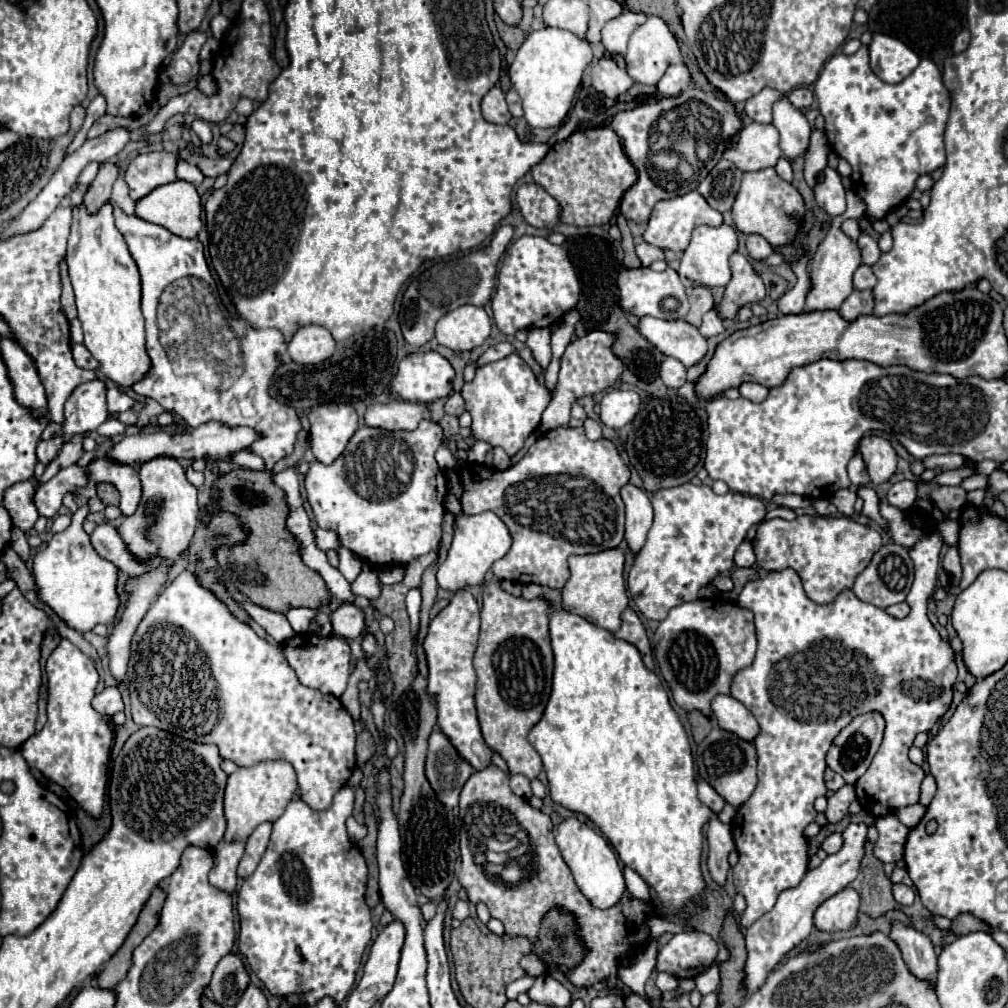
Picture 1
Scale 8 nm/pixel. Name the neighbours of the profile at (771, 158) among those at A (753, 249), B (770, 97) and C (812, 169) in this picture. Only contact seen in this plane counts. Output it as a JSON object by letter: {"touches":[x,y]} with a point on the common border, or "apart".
{"A":"apart","B":{"touches":[759,122]},"C":"apart"}

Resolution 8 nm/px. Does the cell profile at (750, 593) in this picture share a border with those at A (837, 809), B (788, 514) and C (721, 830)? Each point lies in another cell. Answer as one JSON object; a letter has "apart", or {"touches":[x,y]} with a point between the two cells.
{"A":{"touches":[855,793]},"B":"apart","C":{"touches":[732,836]}}

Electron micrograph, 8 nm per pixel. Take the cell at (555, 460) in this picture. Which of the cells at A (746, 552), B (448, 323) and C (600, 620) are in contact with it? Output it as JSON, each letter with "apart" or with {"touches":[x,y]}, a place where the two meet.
{"A":"apart","B":"apart","C":{"touches":[582,554]}}

